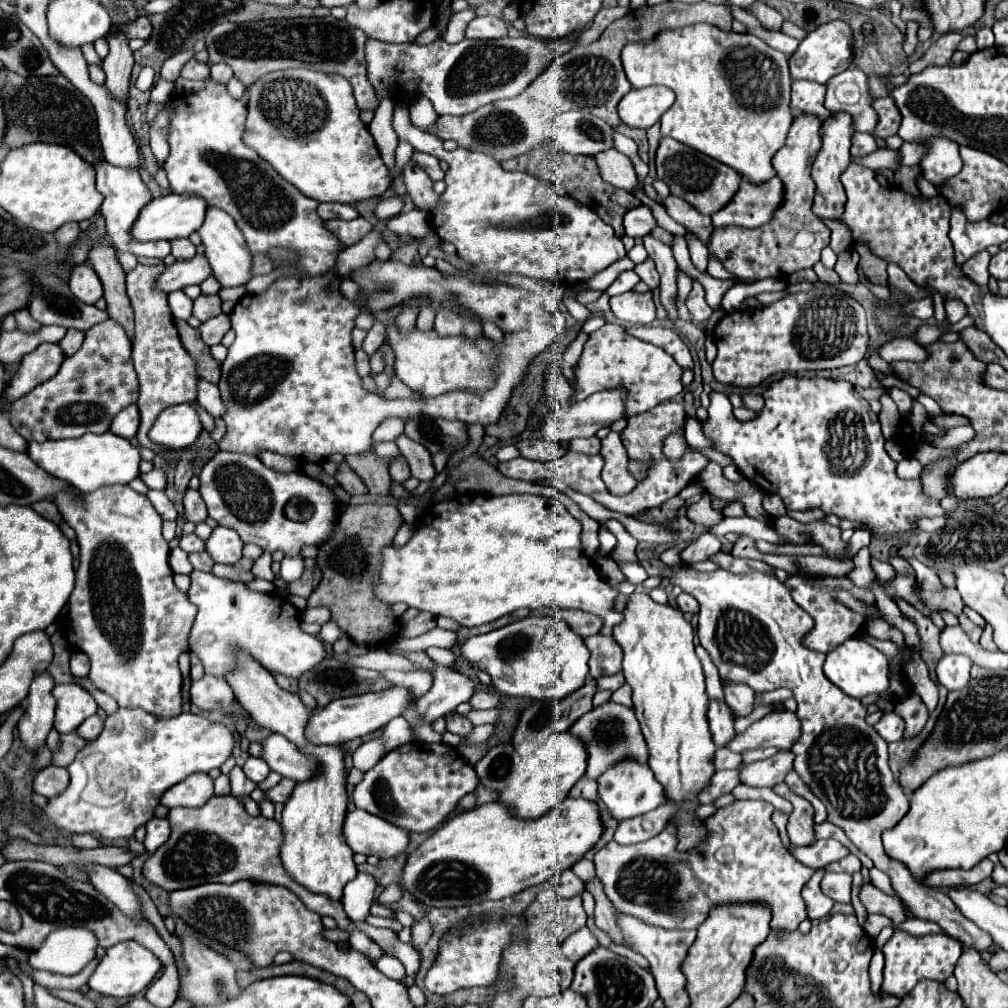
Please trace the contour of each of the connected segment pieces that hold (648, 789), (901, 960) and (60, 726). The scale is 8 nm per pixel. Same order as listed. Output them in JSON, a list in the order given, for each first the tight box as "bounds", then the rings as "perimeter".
[{"bounds":[598,761,666,821],"perimeter":[[[620,761],[612,769],[608,769],[598,779],[598,797],[604,801],[608,813],[616,821],[624,821],[628,817],[638,817],[642,813],[648,813],[650,809],[656,809],[658,805],[666,803],[666,797],[662,797],[662,785],[658,785],[654,773],[636,761]]]},{"bounds":[880,931,962,999],"perimeter":[[[896,931],[892,935],[892,939],[884,945],[882,953],[884,953],[886,963],[884,963],[884,971],[882,971],[884,979],[882,979],[880,991],[902,999],[922,979],[932,979],[932,981],[944,983],[954,973],[958,957],[962,955],[962,945],[960,945],[960,941],[956,941],[944,933],[930,933],[930,935],[914,937],[904,931]]]},{"bounds":[52,685,98,735],"perimeter":[[[56,685],[52,689],[52,695],[56,699],[56,719],[54,729],[64,735],[74,731],[84,719],[96,713],[98,705],[94,697],[80,685]]]}]

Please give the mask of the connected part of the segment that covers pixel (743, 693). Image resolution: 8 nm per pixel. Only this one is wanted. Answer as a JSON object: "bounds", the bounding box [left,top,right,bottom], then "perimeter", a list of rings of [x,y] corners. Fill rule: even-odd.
{"bounds":[722,681,754,715],"perimeter":[[[722,681],[726,703],[738,713],[748,715],[754,707],[754,691],[748,685],[732,685],[732,681]]]}

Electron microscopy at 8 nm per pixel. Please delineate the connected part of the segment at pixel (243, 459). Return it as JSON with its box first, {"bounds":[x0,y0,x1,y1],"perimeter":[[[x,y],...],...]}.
{"bounds":[200,451,340,555],"perimeter":[[[218,451],[200,471],[200,495],[218,525],[236,529],[244,543],[256,543],[266,551],[282,549],[286,555],[298,555],[304,545],[326,543],[340,511],[336,497],[324,483],[298,471],[272,471],[258,457],[244,453]]]}

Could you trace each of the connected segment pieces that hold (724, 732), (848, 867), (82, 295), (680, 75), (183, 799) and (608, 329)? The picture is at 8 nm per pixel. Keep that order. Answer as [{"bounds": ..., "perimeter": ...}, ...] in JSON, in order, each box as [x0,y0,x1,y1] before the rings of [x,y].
[{"bounds":[708,701,736,747],"perimeter":[[[710,701],[708,723],[710,723],[710,733],[718,747],[724,747],[726,743],[730,743],[734,739],[734,735],[736,735],[734,721],[732,721],[730,709],[722,701]]]},{"bounds":[822,855,860,873],"perimeter":[[[848,855],[846,859],[842,859],[842,861],[834,861],[834,863],[828,863],[826,867],[822,867],[824,871],[846,871],[846,873],[854,873],[854,871],[860,871],[860,861],[858,861],[858,857],[854,857],[854,855]]]},{"bounds":[70,265,102,305],"perimeter":[[[76,265],[70,275],[70,291],[86,305],[94,305],[102,297],[102,283],[90,265]]]},{"bounds":[622,23,790,183],"perimeter":[[[698,23],[680,29],[666,29],[650,41],[630,43],[622,49],[622,65],[632,87],[664,85],[674,91],[674,105],[662,115],[662,135],[672,137],[716,161],[730,165],[752,183],[774,177],[772,157],[784,145],[790,129],[790,71],[788,57],[772,49],[750,33],[722,31],[714,25]]]},{"bounds":[160,773,214,809],"perimeter":[[[194,773],[188,779],[170,787],[160,803],[168,809],[172,807],[200,807],[204,805],[210,795],[214,795],[214,781],[206,773]]]},{"bounds":[576,323,682,415],"perimeter":[[[606,323],[602,329],[594,331],[584,343],[584,353],[578,361],[576,371],[576,401],[592,395],[594,391],[610,389],[624,385],[628,389],[626,415],[636,415],[656,407],[658,403],[666,403],[682,393],[682,367],[660,347],[644,343],[626,333],[626,329],[618,323]]]}]

